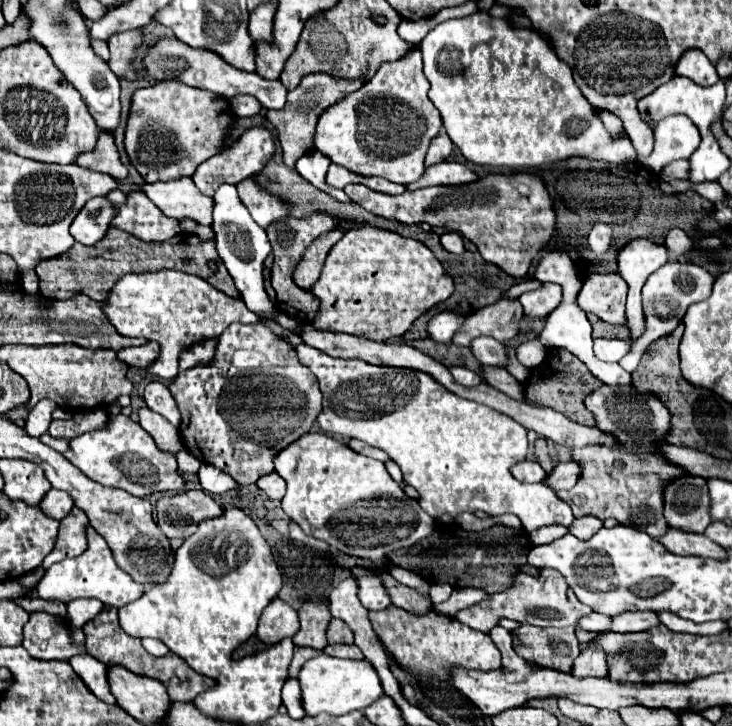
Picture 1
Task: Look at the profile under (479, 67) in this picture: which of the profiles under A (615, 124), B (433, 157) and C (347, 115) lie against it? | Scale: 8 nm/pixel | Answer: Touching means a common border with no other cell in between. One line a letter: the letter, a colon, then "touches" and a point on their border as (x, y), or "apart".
A: touches (607, 128)
B: touches (448, 136)
C: touches (429, 88)

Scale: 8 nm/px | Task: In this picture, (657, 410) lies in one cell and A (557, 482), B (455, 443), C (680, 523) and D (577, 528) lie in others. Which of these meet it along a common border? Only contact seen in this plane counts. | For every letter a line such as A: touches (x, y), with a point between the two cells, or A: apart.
A: touches (577, 476)
B: touches (566, 504)
C: touches (663, 500)
D: touches (590, 515)

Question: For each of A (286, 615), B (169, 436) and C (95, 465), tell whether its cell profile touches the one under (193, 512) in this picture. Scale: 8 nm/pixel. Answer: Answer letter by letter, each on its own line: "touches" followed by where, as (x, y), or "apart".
A: apart
B: apart
C: touches (173, 492)

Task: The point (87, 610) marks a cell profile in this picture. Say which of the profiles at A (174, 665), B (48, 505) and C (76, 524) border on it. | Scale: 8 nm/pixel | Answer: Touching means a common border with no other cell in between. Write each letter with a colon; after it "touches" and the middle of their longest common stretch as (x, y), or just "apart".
A: touches (93, 618)
B: apart
C: apart

